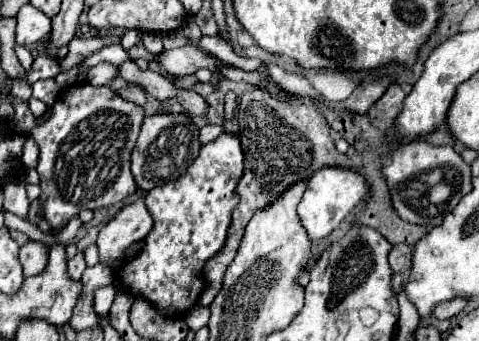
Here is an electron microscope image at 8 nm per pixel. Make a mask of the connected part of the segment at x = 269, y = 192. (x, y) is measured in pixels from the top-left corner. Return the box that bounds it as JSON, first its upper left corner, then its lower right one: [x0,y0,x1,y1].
[205,89,353,295]

